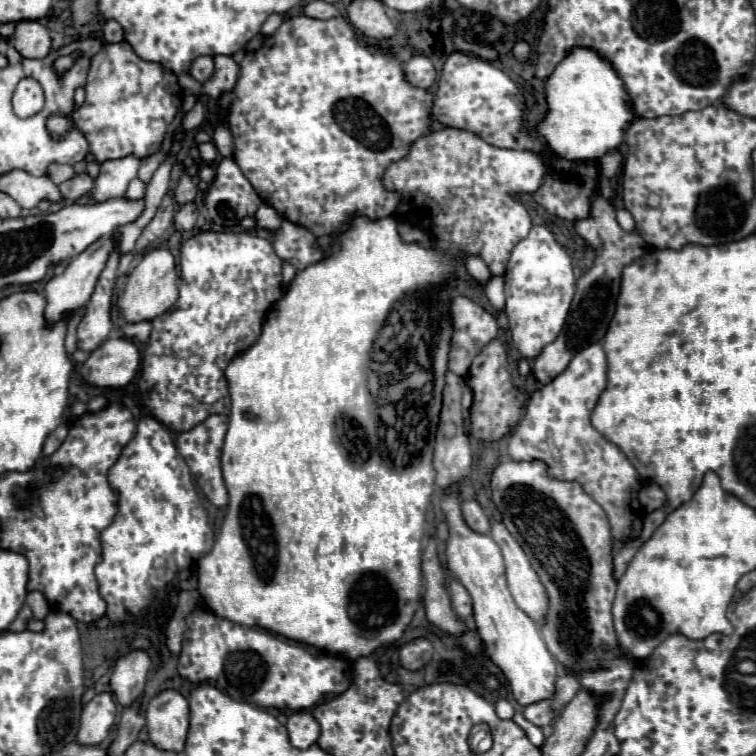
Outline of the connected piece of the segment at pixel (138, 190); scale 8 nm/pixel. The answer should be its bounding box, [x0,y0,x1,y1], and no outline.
[125,178,146,200]

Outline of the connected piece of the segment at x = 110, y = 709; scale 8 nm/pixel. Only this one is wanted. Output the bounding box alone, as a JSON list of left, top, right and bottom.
[76,692,118,746]

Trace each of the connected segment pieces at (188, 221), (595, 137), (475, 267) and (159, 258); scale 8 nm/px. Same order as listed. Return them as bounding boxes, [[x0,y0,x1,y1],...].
[[174,202,198,230],[536,46,634,162],[464,256,492,284],[118,248,178,322]]

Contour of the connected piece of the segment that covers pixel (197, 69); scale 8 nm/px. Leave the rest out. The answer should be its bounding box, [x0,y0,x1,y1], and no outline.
[190,56,214,82]

